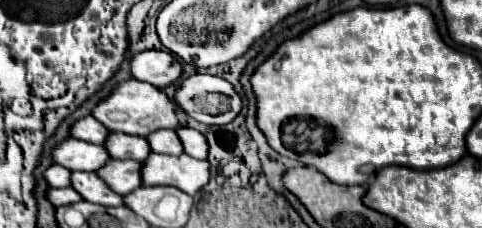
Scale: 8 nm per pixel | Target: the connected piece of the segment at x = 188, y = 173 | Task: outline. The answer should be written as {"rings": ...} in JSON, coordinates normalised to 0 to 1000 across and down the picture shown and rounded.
{"rings":[[[313,671],[297,715],[293,759],[297,811],[355,811],[392,855],[405,855],[421,811],[429,811],[434,776],[434,706],[400,697],[384,671],[371,689]]]}

